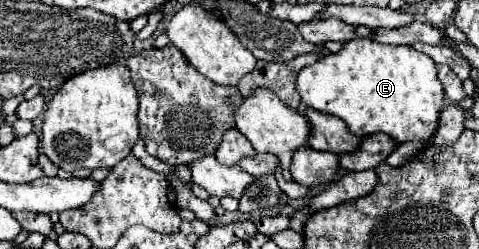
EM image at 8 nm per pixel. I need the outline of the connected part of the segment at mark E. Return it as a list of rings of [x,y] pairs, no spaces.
[[[351,39],[337,53],[329,53],[317,63],[299,71],[297,91],[305,107],[343,119],[351,133],[359,137],[387,133],[397,143],[433,137],[445,99],[445,91],[437,79],[437,67],[431,57],[415,51],[413,47],[383,45],[373,39]]]

